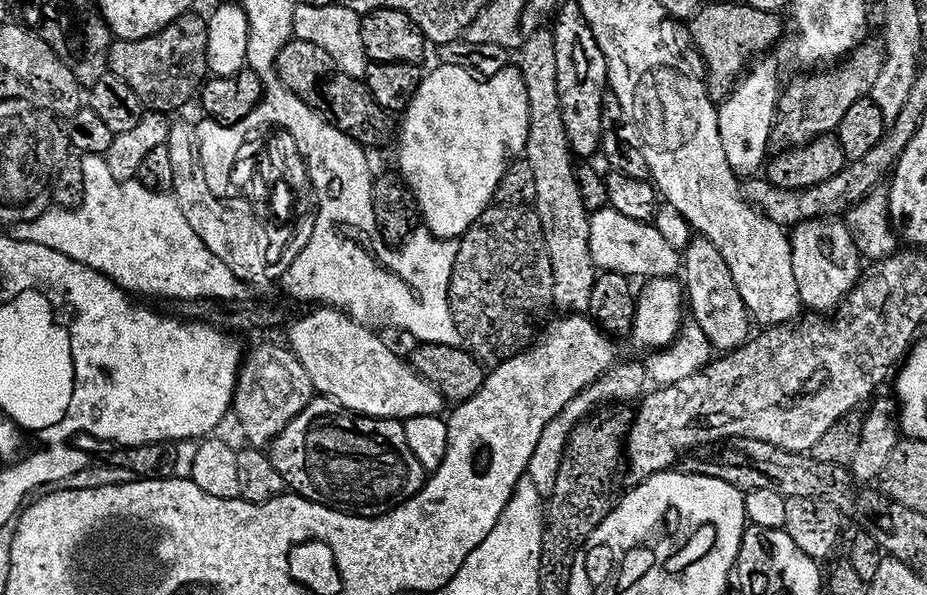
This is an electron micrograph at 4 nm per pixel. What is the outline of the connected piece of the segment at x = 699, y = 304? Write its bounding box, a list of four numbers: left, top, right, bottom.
[686,238,750,353]

